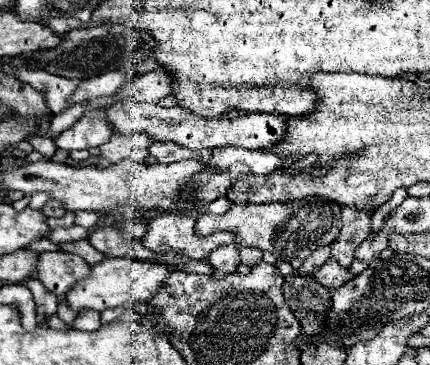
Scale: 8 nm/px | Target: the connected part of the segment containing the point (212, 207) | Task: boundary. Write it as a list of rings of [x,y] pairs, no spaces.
[[[224,195],[206,205],[198,205],[198,203],[196,203],[194,207],[199,214],[212,213],[222,215],[230,208],[230,203],[231,202]]]

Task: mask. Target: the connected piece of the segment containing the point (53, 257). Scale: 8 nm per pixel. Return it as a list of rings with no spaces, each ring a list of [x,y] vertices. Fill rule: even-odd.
[[[42,252],[36,272],[36,278],[42,280],[54,294],[68,292],[68,288],[88,276],[90,264],[84,258],[68,252]]]

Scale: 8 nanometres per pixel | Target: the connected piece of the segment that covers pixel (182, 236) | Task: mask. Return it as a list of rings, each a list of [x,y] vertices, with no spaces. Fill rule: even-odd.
[[[162,214],[154,220],[148,222],[148,232],[142,238],[142,244],[158,254],[180,254],[186,258],[196,258],[196,260],[206,260],[210,256],[210,252],[218,246],[224,244],[234,244],[236,240],[236,232],[226,230],[226,232],[214,232],[210,236],[198,236],[196,230],[196,218],[194,216],[186,216],[186,214]]]

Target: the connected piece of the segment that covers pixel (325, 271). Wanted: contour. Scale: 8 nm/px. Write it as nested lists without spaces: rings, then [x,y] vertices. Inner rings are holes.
[[[330,258],[318,272],[316,272],[316,280],[320,280],[328,290],[332,288],[340,288],[346,282],[350,282],[354,278],[354,274],[350,272],[350,268],[340,266],[334,258]]]

